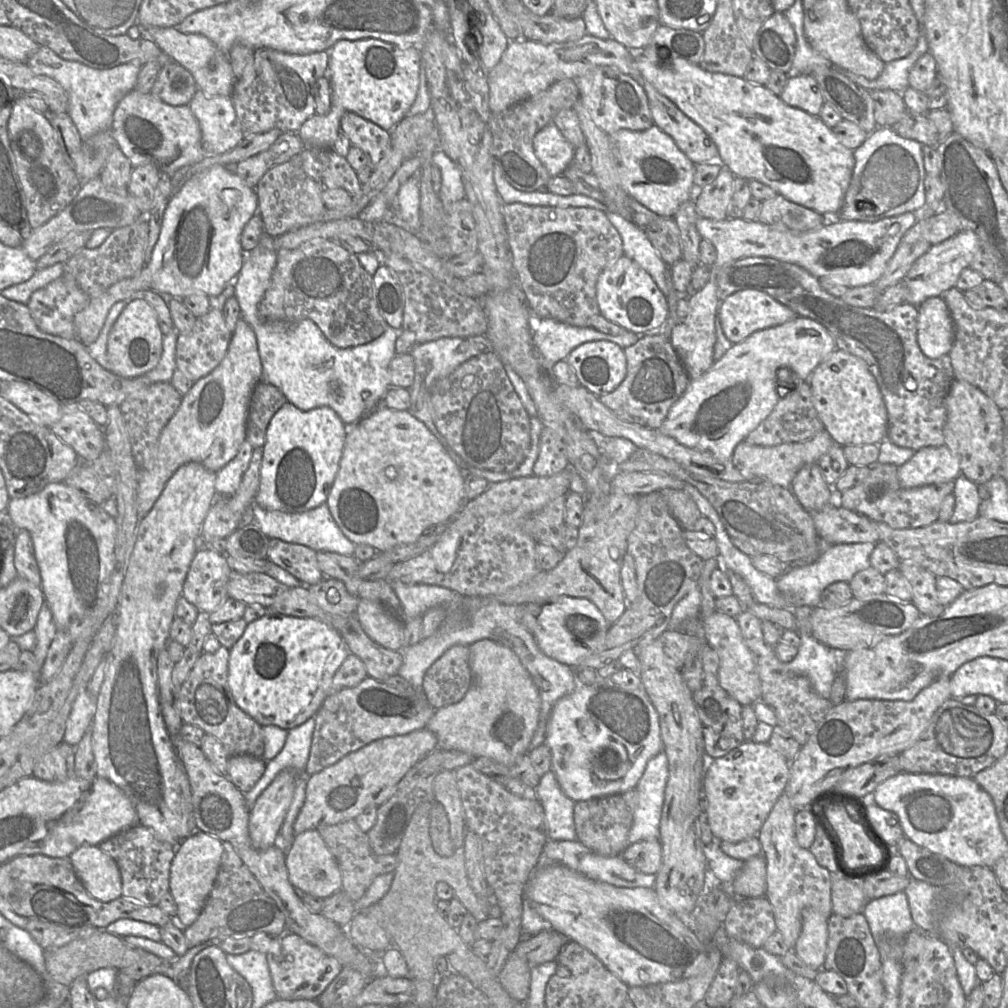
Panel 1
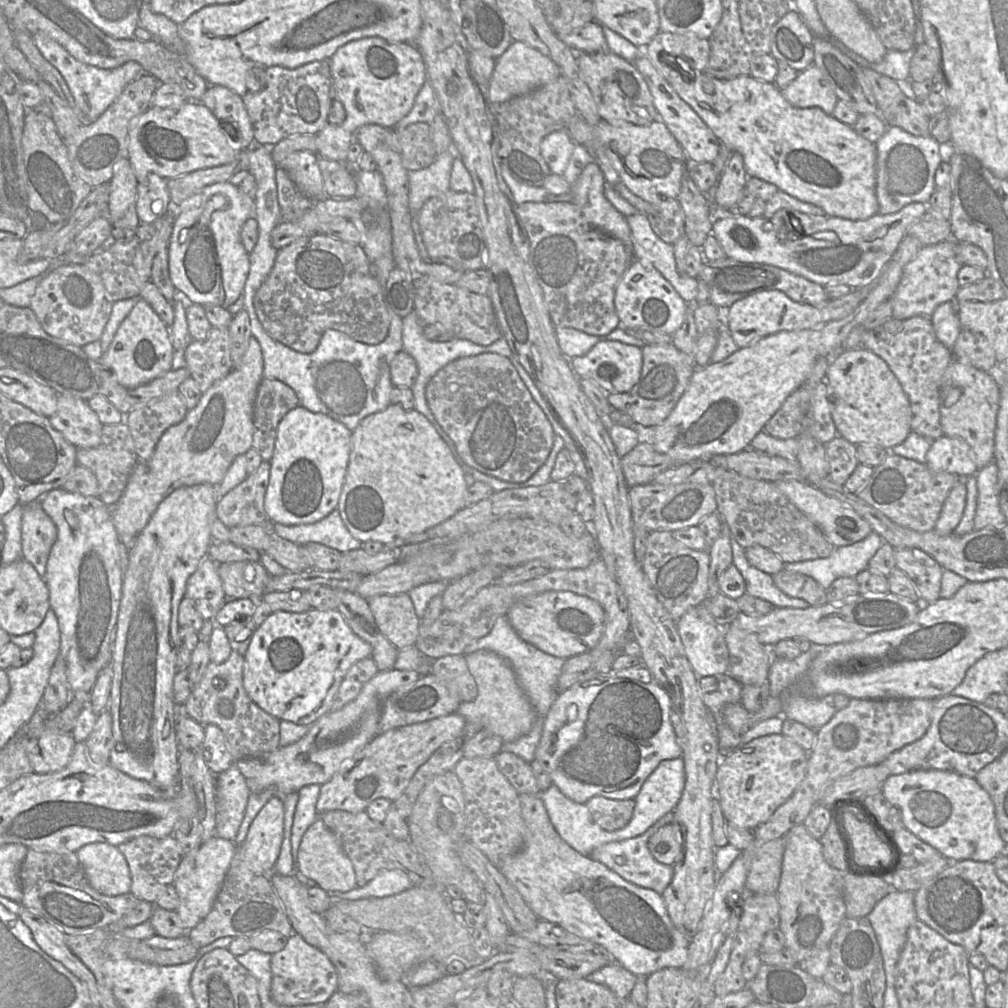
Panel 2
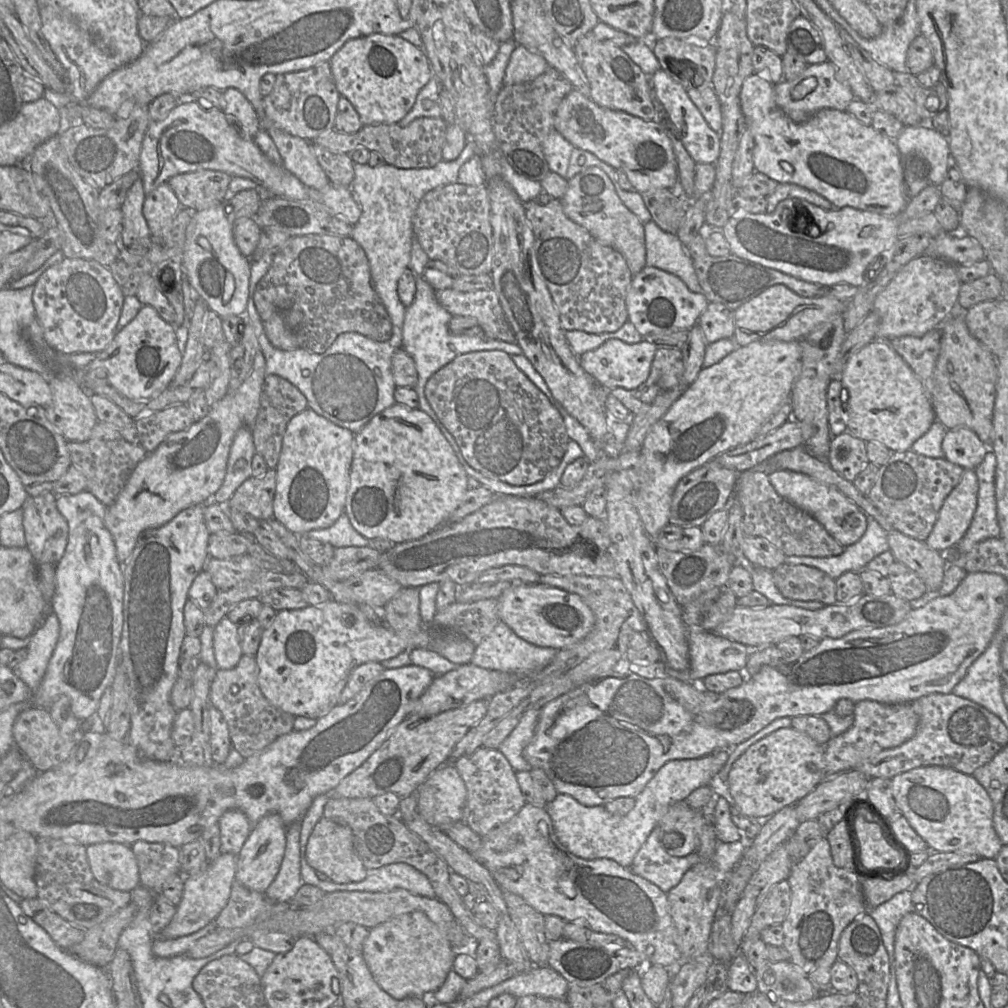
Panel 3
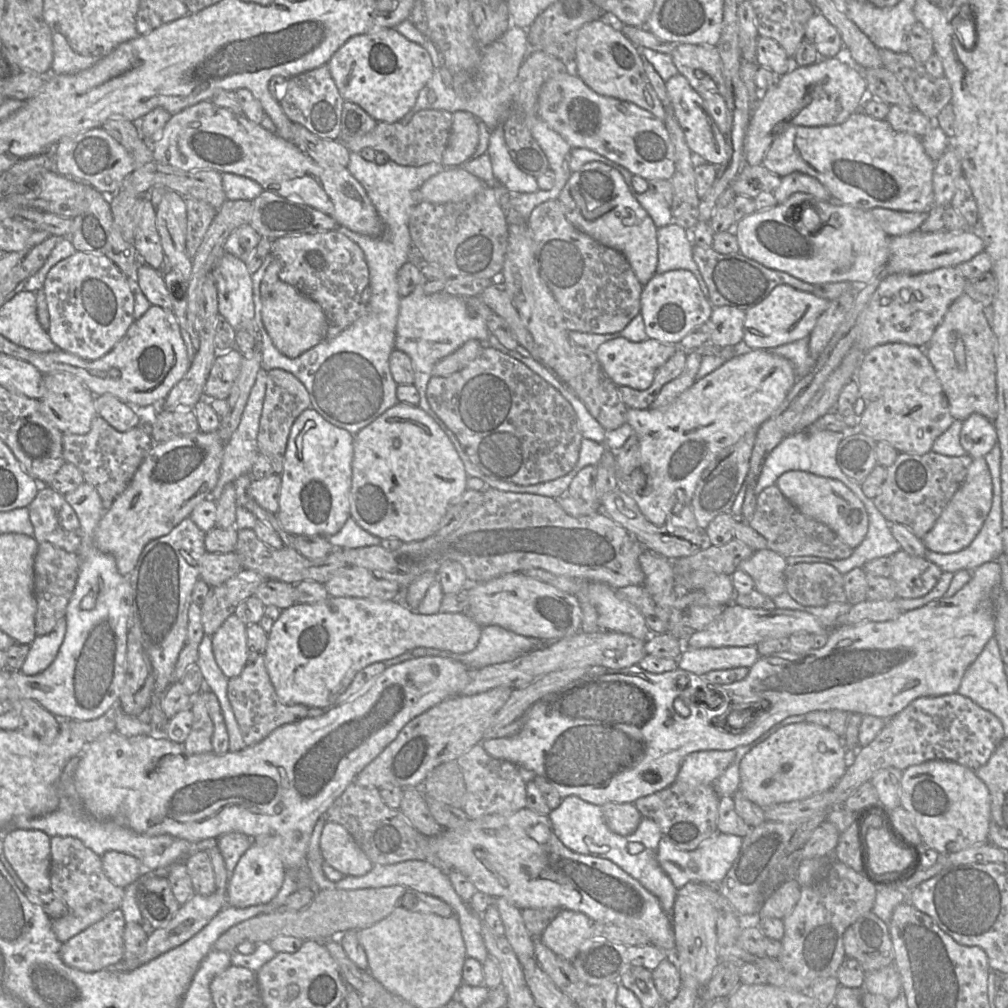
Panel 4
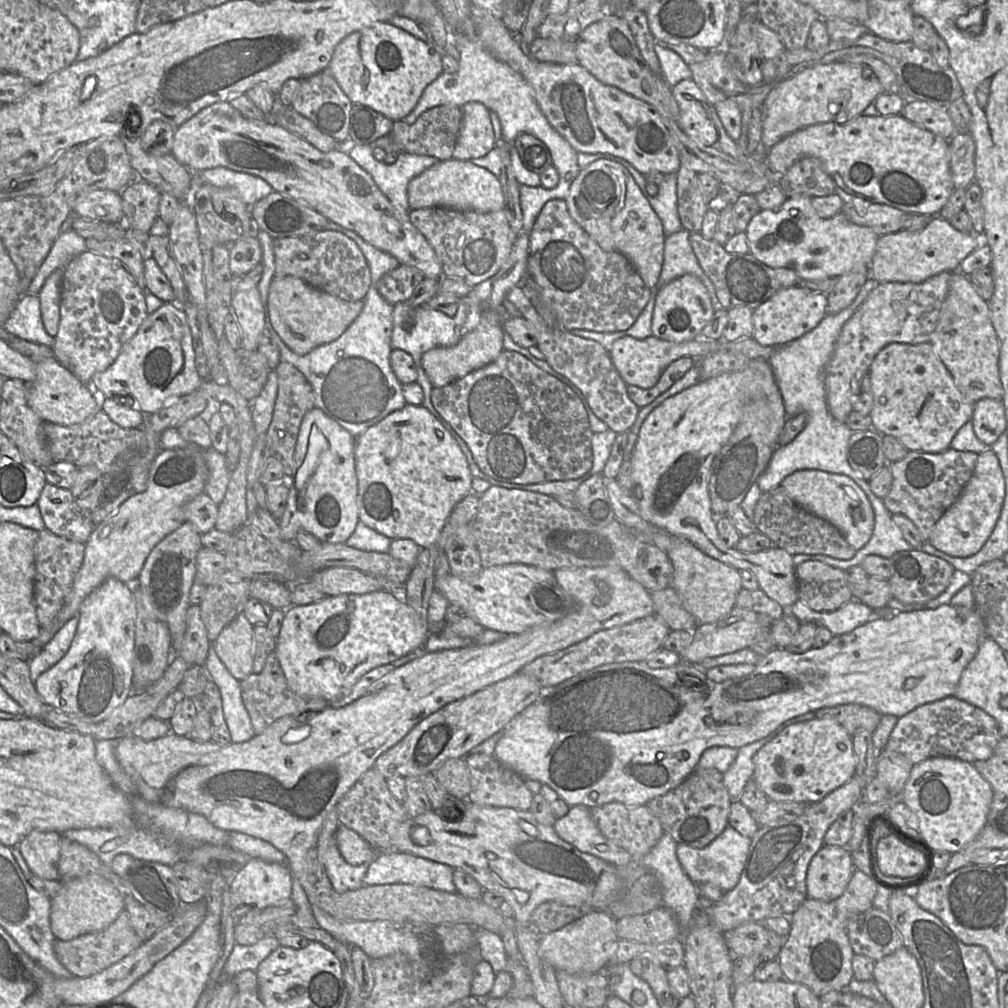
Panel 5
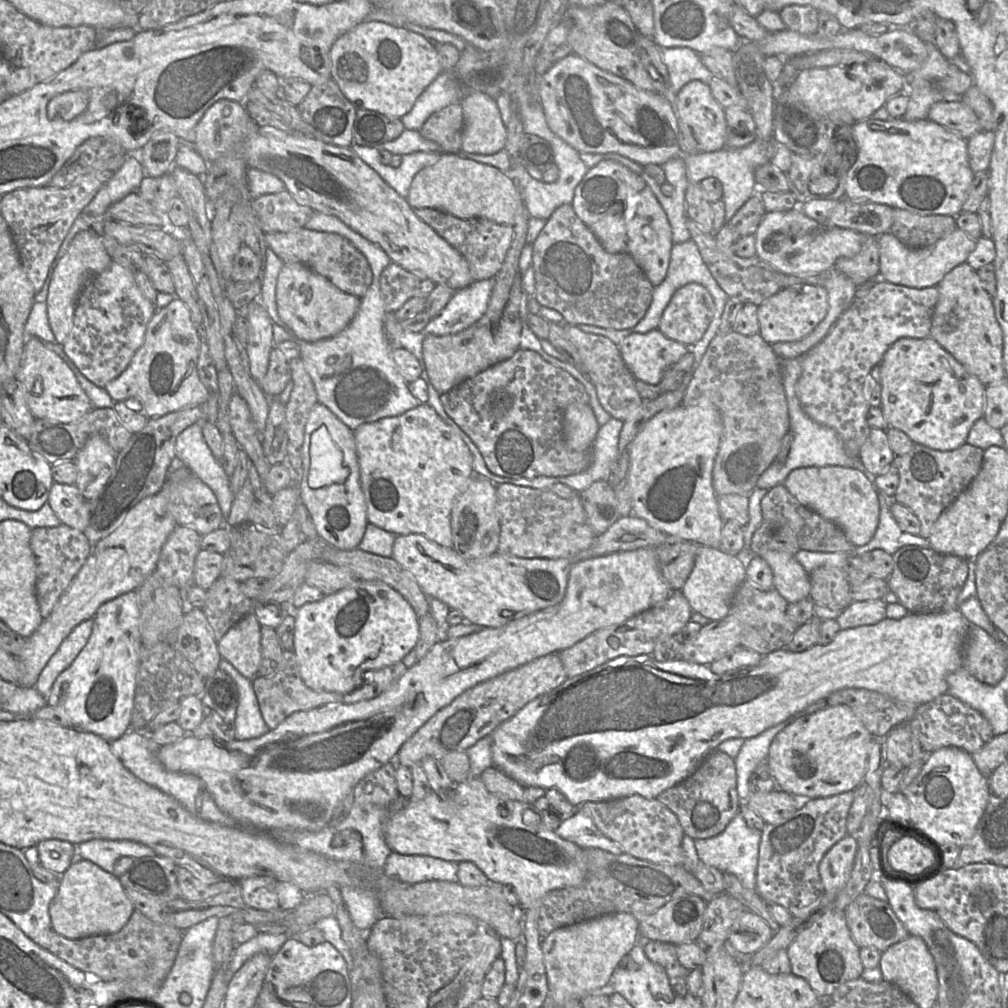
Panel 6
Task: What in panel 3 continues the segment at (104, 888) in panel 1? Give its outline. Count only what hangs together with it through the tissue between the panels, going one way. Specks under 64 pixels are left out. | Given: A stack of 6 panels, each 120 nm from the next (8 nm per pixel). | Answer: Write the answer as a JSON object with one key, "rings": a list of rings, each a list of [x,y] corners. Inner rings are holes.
{"rings":[[[100,842],[86,846],[94,878],[111,889],[131,892],[139,885],[139,869],[131,845]]]}

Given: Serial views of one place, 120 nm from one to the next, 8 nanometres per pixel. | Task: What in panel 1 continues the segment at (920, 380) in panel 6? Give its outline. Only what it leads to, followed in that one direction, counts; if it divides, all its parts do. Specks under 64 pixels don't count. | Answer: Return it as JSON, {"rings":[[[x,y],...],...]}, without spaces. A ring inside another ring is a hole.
{"rings":[[[835,349],[813,370],[808,383],[814,408],[834,444],[878,445],[886,439],[888,417],[883,396],[861,358]]]}

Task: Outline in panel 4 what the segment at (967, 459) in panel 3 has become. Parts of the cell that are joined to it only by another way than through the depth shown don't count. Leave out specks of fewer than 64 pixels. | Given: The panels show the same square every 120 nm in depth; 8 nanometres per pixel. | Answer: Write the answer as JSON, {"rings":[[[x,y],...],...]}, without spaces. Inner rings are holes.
{"rings":[[[972,413],[963,421],[960,443],[972,458],[985,457],[997,443],[994,422],[979,413]]]}

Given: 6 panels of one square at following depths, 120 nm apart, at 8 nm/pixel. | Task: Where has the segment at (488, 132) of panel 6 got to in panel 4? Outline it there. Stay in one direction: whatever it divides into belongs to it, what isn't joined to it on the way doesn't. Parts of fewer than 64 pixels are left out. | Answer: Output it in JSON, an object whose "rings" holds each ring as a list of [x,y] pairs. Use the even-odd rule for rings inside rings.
{"rings":[[[468,111],[453,113],[448,145],[443,152],[441,163],[444,166],[464,167],[472,159],[479,141],[479,120]]]}

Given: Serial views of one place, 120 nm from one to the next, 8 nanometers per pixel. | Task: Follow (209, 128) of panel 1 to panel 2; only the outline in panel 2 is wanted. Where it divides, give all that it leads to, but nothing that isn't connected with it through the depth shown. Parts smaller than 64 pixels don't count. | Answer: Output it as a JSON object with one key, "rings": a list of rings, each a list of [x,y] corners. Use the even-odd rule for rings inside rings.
{"rings":[[[209,85],[200,102],[209,108],[221,123],[229,122],[237,129],[238,138],[228,137],[228,142],[233,148],[243,150],[255,145],[253,125],[240,95],[224,86]]]}

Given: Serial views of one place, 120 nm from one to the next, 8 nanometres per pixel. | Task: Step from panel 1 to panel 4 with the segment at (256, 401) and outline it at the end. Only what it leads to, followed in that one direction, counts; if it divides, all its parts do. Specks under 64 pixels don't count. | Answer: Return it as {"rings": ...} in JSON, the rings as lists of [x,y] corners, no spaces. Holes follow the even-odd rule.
{"rings":[[[279,368],[268,371],[257,443],[259,453],[266,456],[278,475],[281,475],[283,471],[284,455],[291,427],[296,418],[310,406],[311,401],[305,386],[292,373]]]}

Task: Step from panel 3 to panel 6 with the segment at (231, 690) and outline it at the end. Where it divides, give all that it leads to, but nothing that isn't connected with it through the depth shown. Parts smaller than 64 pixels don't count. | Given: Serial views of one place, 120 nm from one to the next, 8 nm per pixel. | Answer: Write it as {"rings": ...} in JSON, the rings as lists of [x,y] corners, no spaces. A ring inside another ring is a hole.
{"rings":[[[283,650],[282,659],[277,669],[269,676],[254,677],[252,684],[262,717],[269,729],[275,728],[294,712],[341,702],[344,695],[337,692],[317,691],[309,688],[301,677],[297,657],[293,650]]]}

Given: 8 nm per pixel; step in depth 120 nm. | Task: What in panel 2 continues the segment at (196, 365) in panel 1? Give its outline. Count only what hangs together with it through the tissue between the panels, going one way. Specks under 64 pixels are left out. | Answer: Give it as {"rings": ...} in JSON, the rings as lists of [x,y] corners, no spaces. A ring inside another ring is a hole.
{"rings":[[[212,327],[204,340],[190,340],[182,350],[183,365],[202,393],[232,370],[227,328]]]}

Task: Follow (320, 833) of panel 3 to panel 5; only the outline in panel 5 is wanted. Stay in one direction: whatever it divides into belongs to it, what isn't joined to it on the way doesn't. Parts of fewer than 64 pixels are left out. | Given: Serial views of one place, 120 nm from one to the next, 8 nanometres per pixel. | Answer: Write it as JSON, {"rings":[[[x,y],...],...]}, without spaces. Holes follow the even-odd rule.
{"rings":[[[341,824],[335,833],[335,842],[344,860],[352,866],[372,862],[378,854],[354,830]]]}

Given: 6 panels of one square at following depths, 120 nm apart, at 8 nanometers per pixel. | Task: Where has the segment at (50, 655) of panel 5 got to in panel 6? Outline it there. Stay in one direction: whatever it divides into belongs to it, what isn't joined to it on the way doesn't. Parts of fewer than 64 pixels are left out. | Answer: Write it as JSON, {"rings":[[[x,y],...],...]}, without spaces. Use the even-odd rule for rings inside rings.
{"rings":[[[93,619],[78,624],[64,639],[58,650],[41,671],[35,688],[45,698],[48,697],[58,675],[68,668],[87,644],[92,633]]]}

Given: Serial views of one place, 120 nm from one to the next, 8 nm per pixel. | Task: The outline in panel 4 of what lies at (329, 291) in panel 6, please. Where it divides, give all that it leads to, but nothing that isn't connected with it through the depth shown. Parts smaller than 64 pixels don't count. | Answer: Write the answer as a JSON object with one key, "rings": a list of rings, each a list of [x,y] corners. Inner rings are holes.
{"rings":[[[276,282],[266,289],[261,301],[264,327],[283,355],[296,358],[327,339],[328,320],[322,307],[292,285]]]}

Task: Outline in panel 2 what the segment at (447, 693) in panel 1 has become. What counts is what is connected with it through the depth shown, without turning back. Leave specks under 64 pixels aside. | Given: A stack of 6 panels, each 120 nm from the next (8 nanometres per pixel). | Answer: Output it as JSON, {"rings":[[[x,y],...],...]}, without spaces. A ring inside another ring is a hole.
{"rings":[[[462,654],[446,655],[434,660],[430,673],[439,678],[451,695],[461,702],[472,701],[477,695],[476,682]]]}

